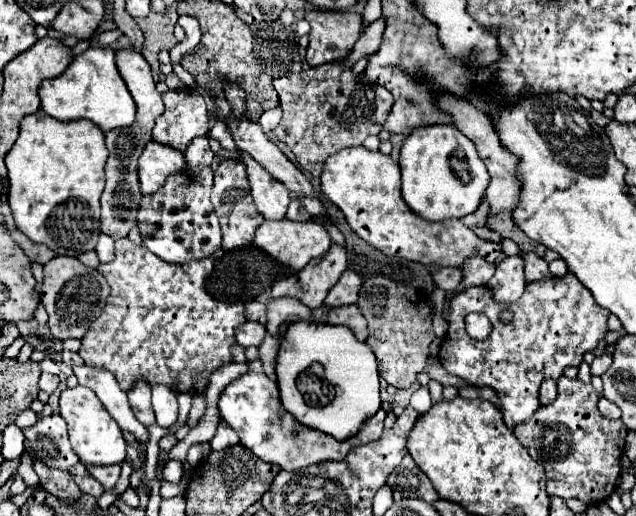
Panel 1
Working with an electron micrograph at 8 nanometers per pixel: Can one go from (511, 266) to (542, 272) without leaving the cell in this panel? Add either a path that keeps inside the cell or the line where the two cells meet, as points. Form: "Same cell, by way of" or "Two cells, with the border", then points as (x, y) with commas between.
Two cells, with the border (519, 254), (519, 257), (523, 259), (524, 276), (528, 282)

